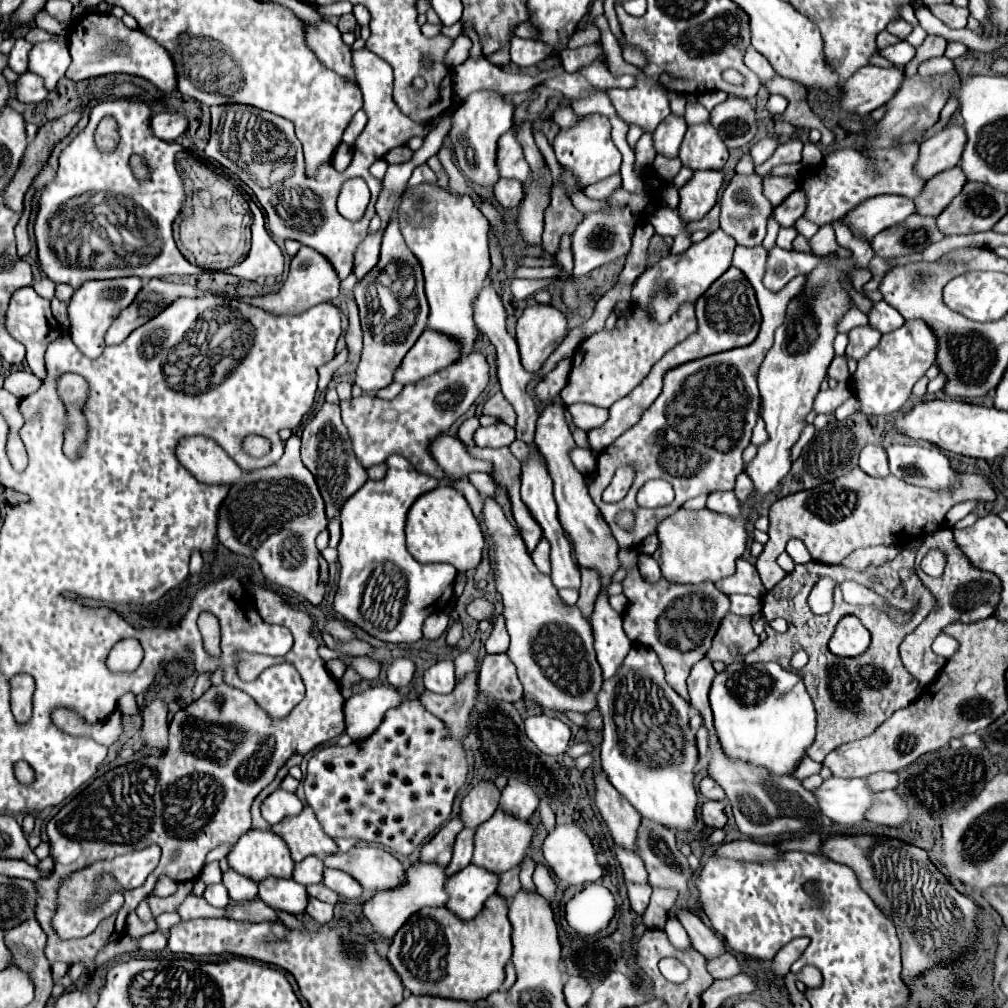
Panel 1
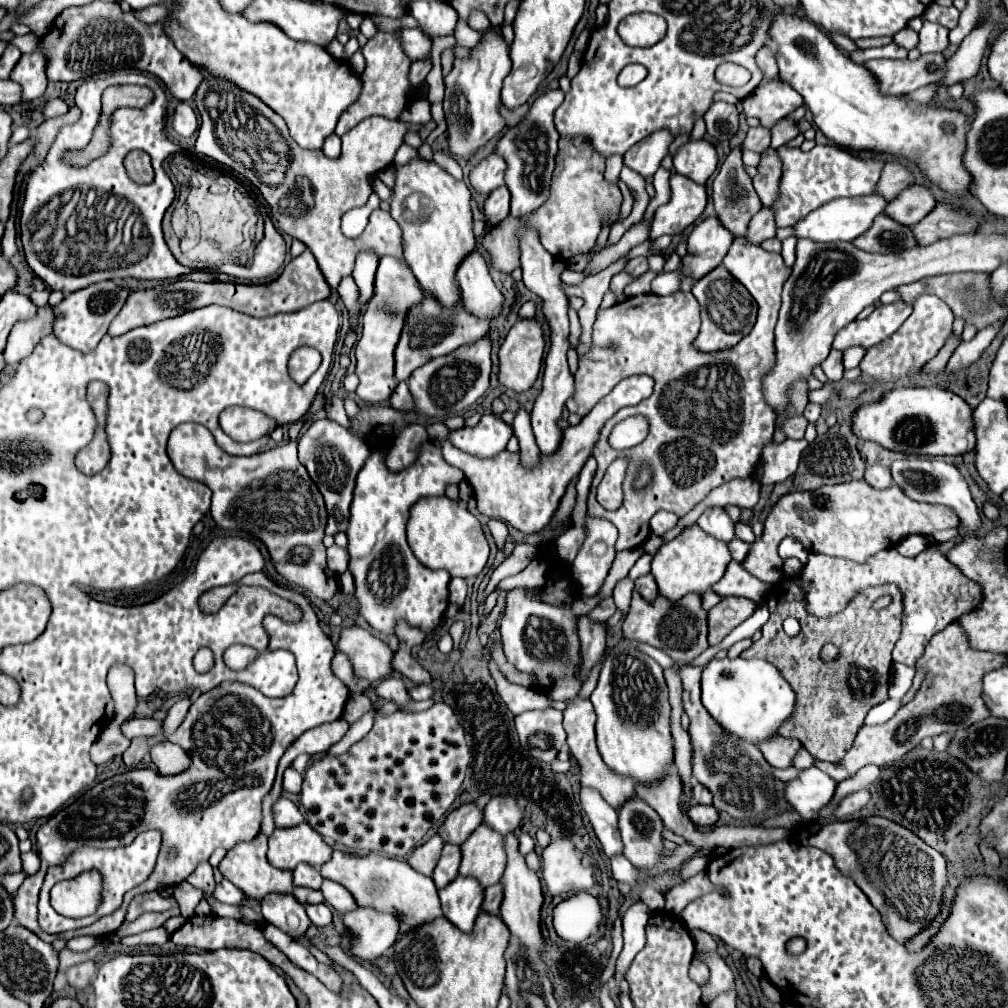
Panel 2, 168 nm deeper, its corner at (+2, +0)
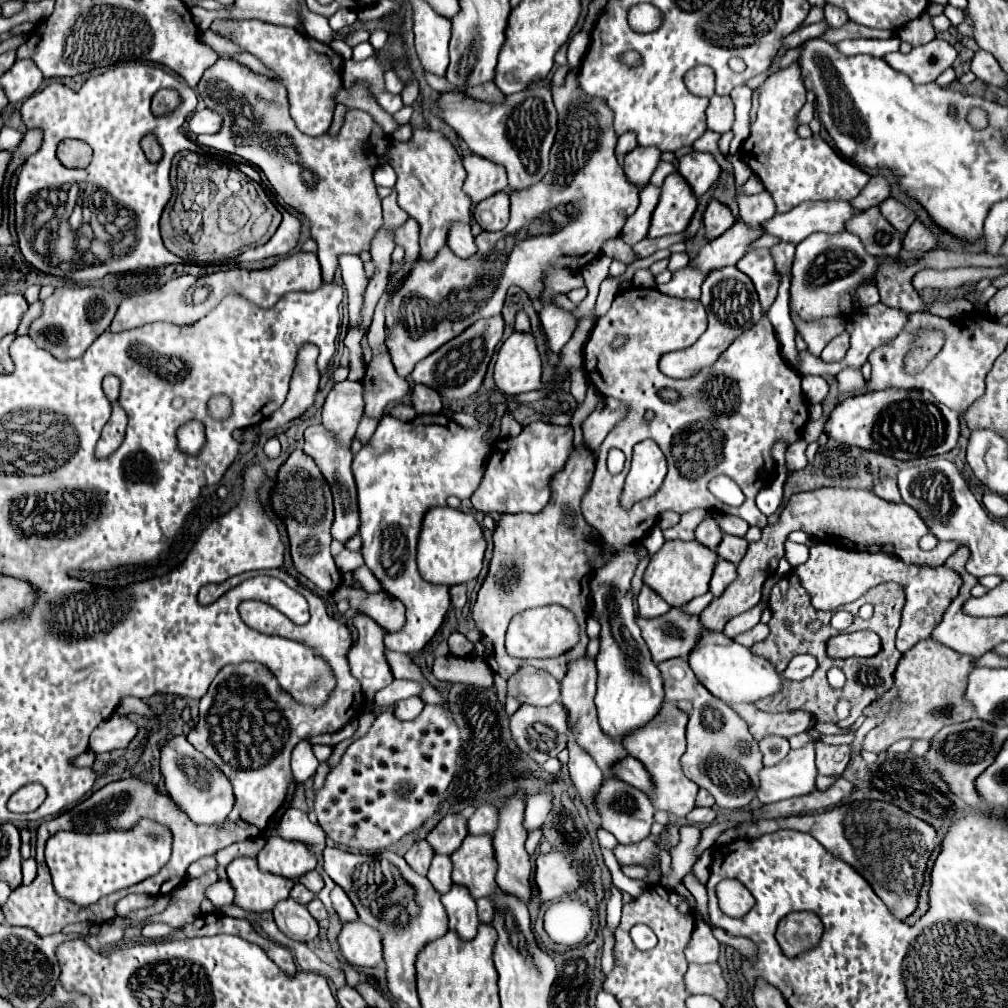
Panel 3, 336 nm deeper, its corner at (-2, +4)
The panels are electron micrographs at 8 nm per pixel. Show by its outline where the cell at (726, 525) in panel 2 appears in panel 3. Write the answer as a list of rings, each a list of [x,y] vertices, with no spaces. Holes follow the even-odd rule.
[[[707,516],[707,518],[695,528],[695,540],[699,540],[701,544],[705,544],[705,546],[711,548],[711,550],[715,550],[715,548],[719,546],[721,538],[723,538],[723,530],[721,530],[721,526],[715,522],[715,518],[711,518],[711,516]]]

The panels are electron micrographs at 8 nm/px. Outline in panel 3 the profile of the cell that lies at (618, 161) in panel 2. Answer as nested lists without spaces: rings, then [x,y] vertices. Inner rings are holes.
[[[627,132],[627,134],[623,134],[623,136],[619,138],[619,142],[617,142],[617,148],[615,148],[615,152],[617,152],[617,156],[623,156],[623,154],[631,152],[631,150],[633,150],[635,146],[637,146],[637,140],[635,140],[635,134]]]

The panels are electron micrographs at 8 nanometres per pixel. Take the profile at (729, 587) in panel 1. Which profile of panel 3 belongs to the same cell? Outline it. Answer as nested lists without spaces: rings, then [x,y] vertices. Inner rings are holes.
[[[719,558],[717,566],[715,566],[715,572],[713,572],[713,580],[711,580],[711,586],[709,590],[713,592],[713,596],[721,596],[725,592],[725,588],[729,584],[733,584],[737,580],[737,566],[729,560],[723,560]]]

